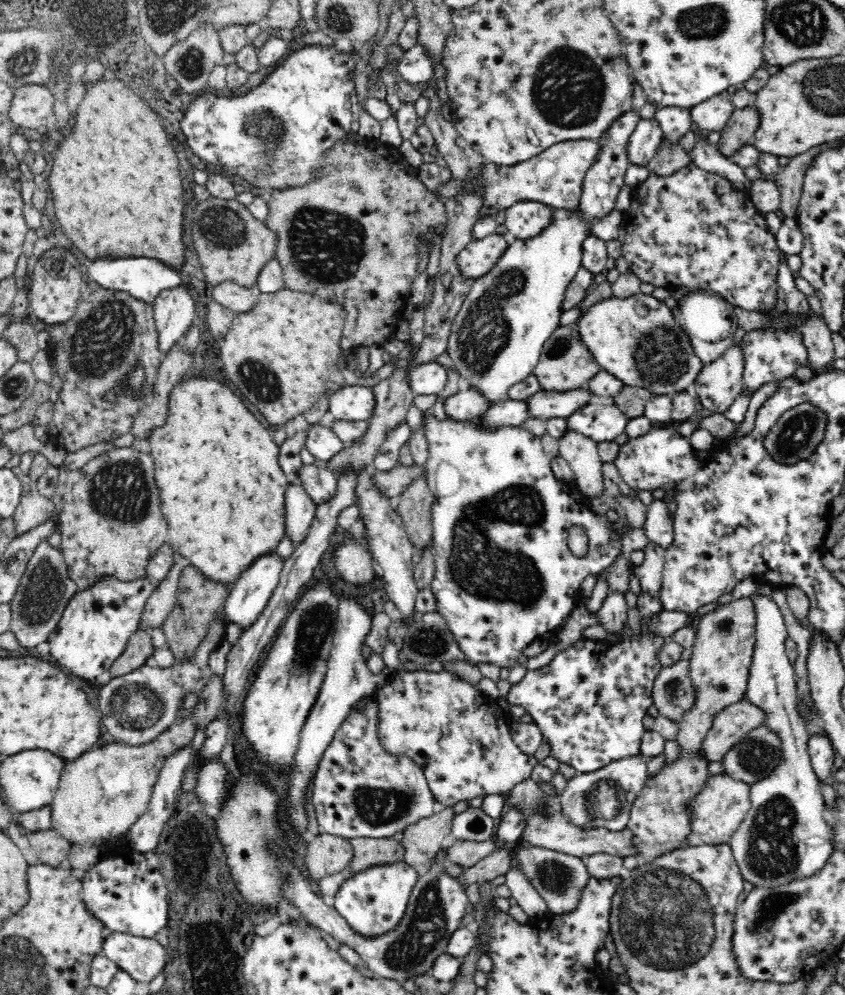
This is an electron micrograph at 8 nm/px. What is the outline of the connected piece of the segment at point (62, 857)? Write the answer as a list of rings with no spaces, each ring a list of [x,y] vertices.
[[[54,828],[30,831],[25,834],[25,838],[30,846],[40,854],[42,864],[52,867],[66,865],[67,854],[72,844],[68,839],[64,839]]]

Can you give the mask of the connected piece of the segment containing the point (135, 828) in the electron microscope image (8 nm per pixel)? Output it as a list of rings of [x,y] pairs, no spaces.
[[[190,744],[174,751],[160,763],[157,781],[153,786],[153,792],[146,812],[143,812],[142,816],[139,816],[138,820],[130,827],[130,830],[124,834],[124,838],[132,849],[141,853],[155,850],[166,820],[168,820],[172,814],[174,802],[176,802],[176,792],[181,788],[183,776],[185,775],[187,766],[191,763],[192,756],[194,756],[194,748],[192,748],[192,744]]]

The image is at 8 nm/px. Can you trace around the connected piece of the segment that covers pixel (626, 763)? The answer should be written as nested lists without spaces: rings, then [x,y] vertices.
[[[642,754],[629,756],[594,772],[577,773],[568,780],[559,796],[562,813],[568,816],[572,824],[584,829],[624,830],[630,818],[632,803],[648,779],[646,764],[648,764],[649,759],[650,757]]]

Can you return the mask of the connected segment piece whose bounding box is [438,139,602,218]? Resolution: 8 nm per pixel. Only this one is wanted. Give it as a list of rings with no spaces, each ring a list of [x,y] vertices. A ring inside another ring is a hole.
[[[578,139],[563,140],[549,146],[544,152],[533,156],[531,159],[510,166],[486,163],[481,168],[477,177],[468,179],[468,182],[459,182],[452,177],[445,184],[440,184],[439,195],[444,200],[454,196],[464,195],[469,191],[482,191],[482,206],[478,218],[482,216],[496,215],[500,209],[510,208],[518,201],[530,201],[547,204],[552,208],[576,210],[579,205],[579,197],[583,192],[583,183],[590,166],[600,154],[600,140]]]

